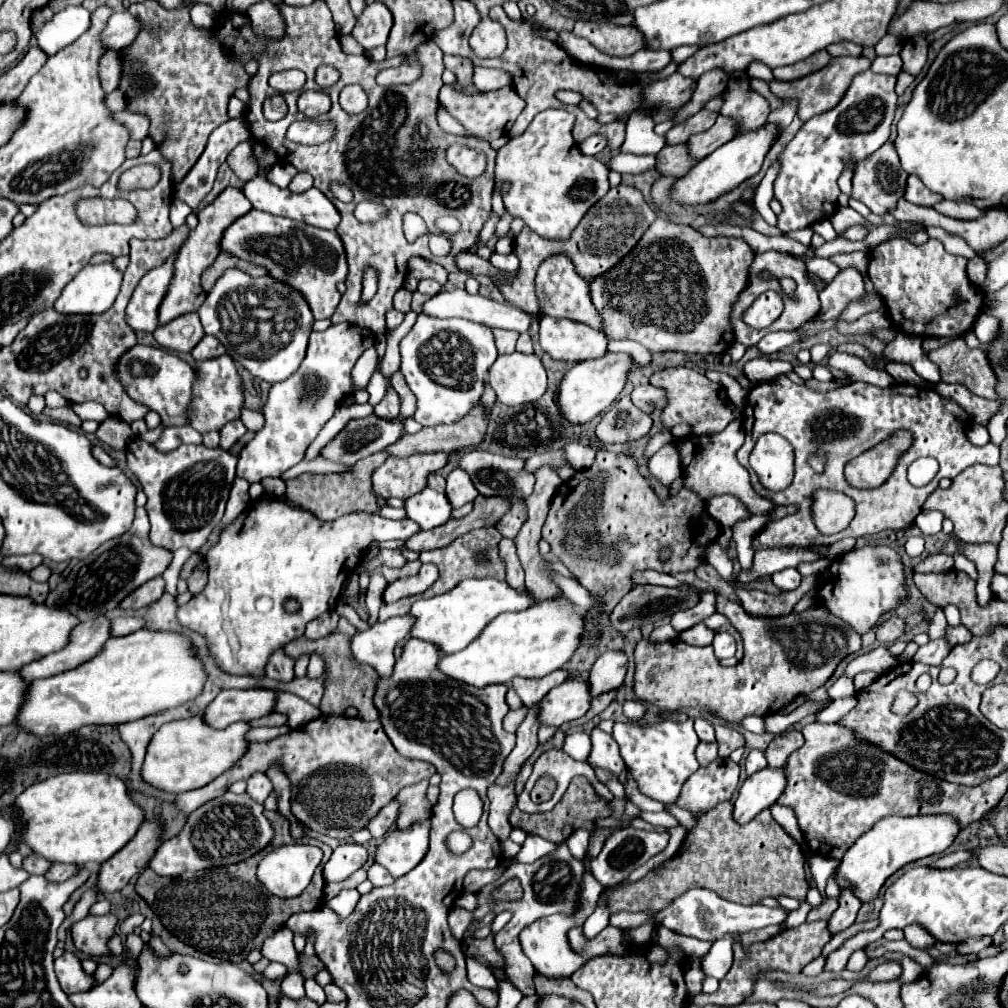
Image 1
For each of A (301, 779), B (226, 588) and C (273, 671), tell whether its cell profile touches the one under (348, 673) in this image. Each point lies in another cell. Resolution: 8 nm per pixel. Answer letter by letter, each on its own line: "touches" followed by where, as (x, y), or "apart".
A: touches (366, 720)
B: touches (293, 639)
C: touches (288, 654)

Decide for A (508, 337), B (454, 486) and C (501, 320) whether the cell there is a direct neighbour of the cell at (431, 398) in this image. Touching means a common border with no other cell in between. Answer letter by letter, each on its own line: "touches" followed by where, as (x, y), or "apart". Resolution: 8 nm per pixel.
A: touches (494, 341)
B: apart
C: touches (457, 317)

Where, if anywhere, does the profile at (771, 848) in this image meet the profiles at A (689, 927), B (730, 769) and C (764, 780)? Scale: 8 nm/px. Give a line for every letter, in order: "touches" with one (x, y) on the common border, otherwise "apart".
A: touches (713, 892)
B: touches (716, 806)
C: touches (746, 822)

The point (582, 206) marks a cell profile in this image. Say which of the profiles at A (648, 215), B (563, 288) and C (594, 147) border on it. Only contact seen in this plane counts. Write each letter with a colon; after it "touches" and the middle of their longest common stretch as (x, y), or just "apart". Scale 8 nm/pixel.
A: touches (573, 229)
B: apart
C: touches (582, 152)

